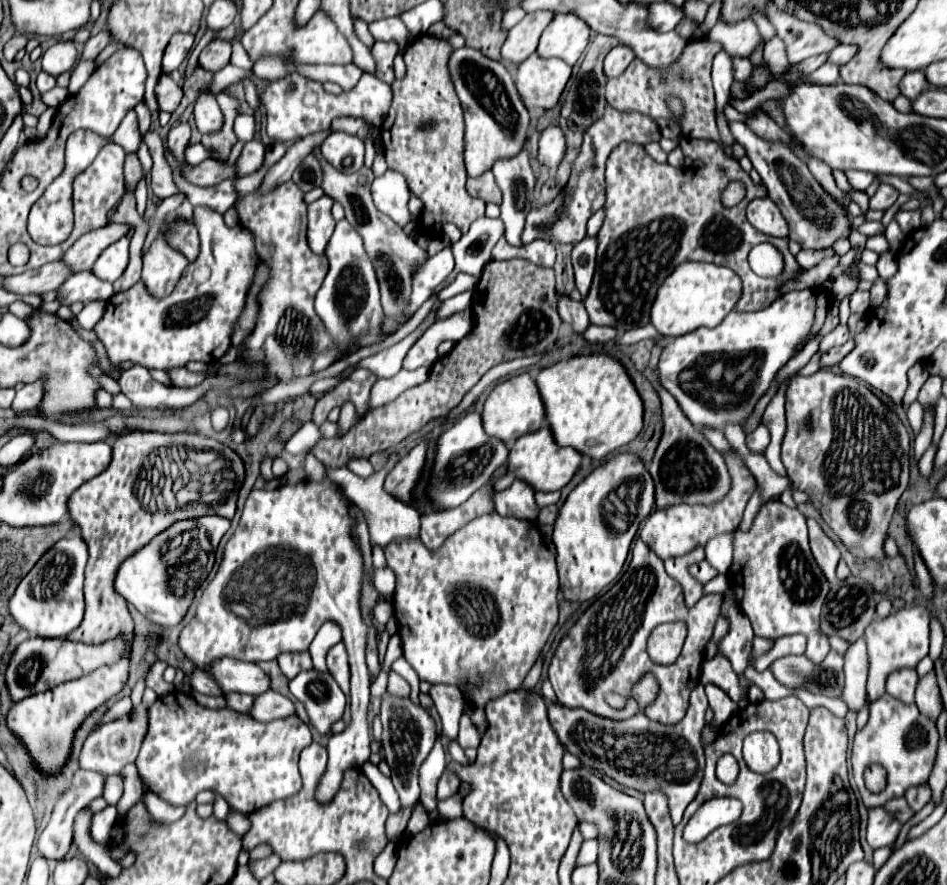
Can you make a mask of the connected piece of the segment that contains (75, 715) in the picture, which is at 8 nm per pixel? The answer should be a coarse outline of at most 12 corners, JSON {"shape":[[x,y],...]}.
{"shape":[[129,654],[51,694],[15,702],[7,726],[57,770],[75,728],[127,682]]}

